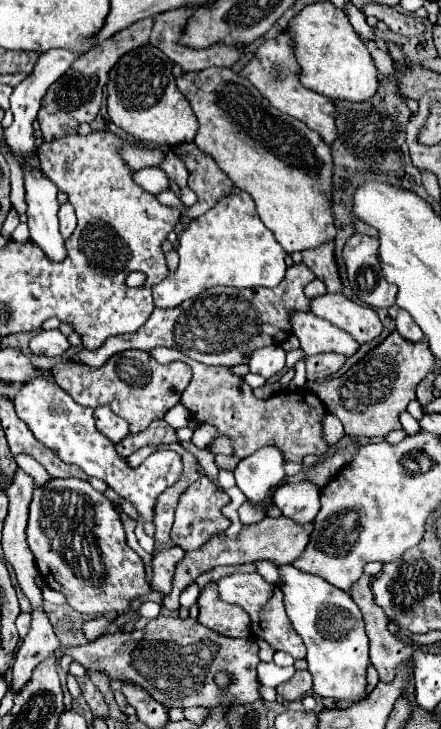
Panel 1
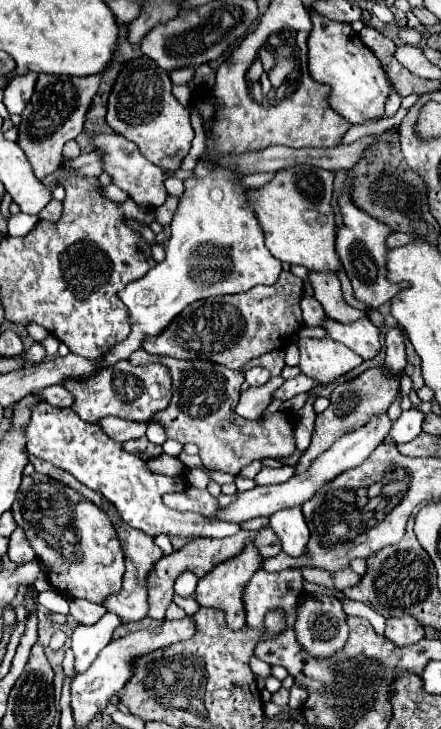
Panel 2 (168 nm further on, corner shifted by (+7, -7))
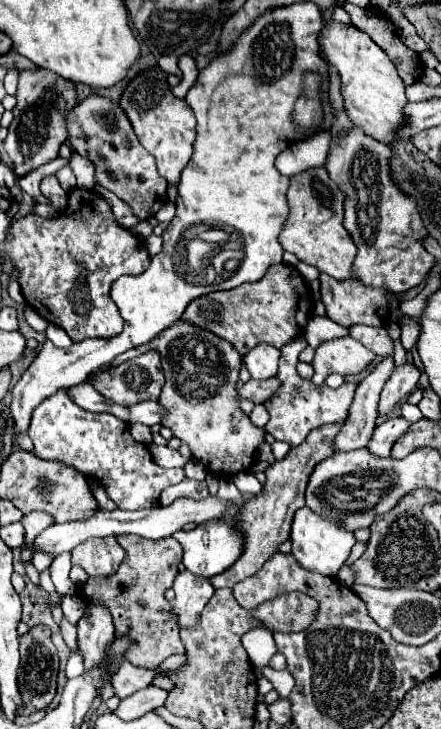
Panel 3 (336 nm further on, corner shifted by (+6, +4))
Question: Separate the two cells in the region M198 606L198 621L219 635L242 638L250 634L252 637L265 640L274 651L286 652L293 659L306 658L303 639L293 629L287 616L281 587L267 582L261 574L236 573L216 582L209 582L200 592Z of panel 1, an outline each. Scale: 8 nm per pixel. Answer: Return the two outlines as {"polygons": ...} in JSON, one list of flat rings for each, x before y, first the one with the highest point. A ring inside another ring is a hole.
{"polygons":[[[241,574,225,576,216,581,220,599,228,604,237,604,243,608,250,617,249,634,255,638,265,640,274,651,283,651,291,655,293,659,306,658,306,647,303,639,293,629,287,616,284,595,281,587,275,583,267,582,261,574]],[[215,581,209,582,201,590,198,606,198,621,219,635,242,638,249,634,249,614,237,604,222,601]]]}

